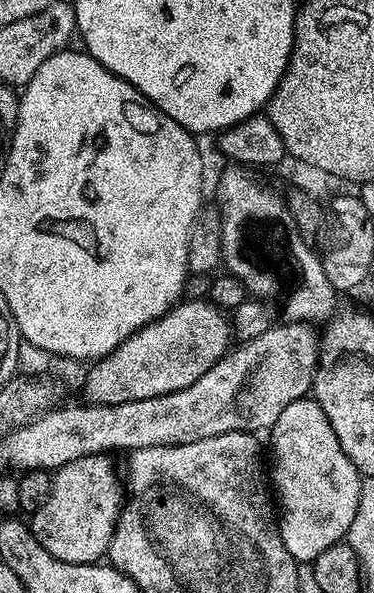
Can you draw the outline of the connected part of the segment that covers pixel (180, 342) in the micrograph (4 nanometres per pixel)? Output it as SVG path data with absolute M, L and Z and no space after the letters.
M206 298L183 299L158 320L153 320L133 332L127 340L120 342L116 350L112 350L101 360L95 360L89 365L85 399L91 404L123 404L184 390L192 386L196 378L204 378L204 374L208 374L208 370L212 370L212 366L216 366L216 362L220 362L223 356L231 351L230 340L232 341L232 320L223 309L217 308Z

